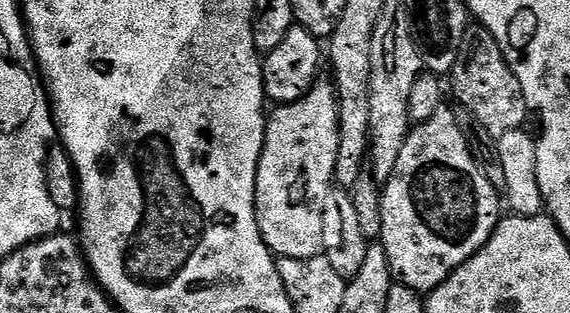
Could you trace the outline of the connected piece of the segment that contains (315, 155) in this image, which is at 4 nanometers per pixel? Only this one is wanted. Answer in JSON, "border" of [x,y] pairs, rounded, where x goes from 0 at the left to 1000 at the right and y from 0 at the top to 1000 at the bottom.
{"border":[[[556,262],[539,300],[511,332],[491,332],[482,345],[484,358],[474,361],[468,387],[468,438],[461,457],[461,489],[454,508],[454,540],[447,572],[447,693],[454,712],[454,744],[461,751],[461,770],[484,821],[505,818],[516,831],[547,831],[549,821],[561,815],[568,802],[565,754],[565,696],[570,671],[570,645],[577,613],[582,610],[588,569],[588,521],[595,489],[595,319],[589,307],[586,265]]]}

